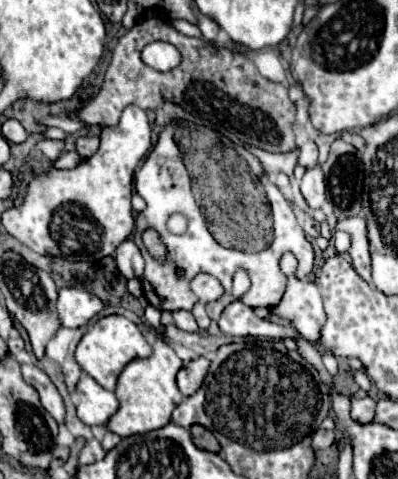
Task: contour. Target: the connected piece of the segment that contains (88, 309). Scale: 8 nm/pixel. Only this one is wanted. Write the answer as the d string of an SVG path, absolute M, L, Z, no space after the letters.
M59 288L57 314L61 326L65 328L85 326L101 310L103 310L103 302L95 294L79 288Z

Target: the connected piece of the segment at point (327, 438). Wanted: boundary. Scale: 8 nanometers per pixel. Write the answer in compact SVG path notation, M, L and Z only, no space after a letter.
M319 428L313 434L313 448L329 448L335 444L335 432L333 430L323 430Z

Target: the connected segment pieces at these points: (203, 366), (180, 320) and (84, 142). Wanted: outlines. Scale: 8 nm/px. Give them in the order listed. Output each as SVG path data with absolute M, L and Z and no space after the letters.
M195 358L189 364L185 364L177 374L177 386L183 396L191 396L199 390L199 386L205 380L205 374L209 370L207 358Z
M177 310L177 312L173 312L173 320L175 320L175 326L181 328L181 330L185 330L185 332L197 332L197 330L199 330L193 314L187 312L187 310Z
M79 136L75 146L77 146L77 152L81 158L89 158L99 148L99 136Z

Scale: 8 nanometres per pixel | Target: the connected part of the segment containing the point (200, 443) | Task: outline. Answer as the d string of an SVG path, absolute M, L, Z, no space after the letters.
M195 424L191 428L191 438L193 438L193 442L195 442L197 448L207 450L207 452L219 452L219 442L215 440L215 436L207 428Z

